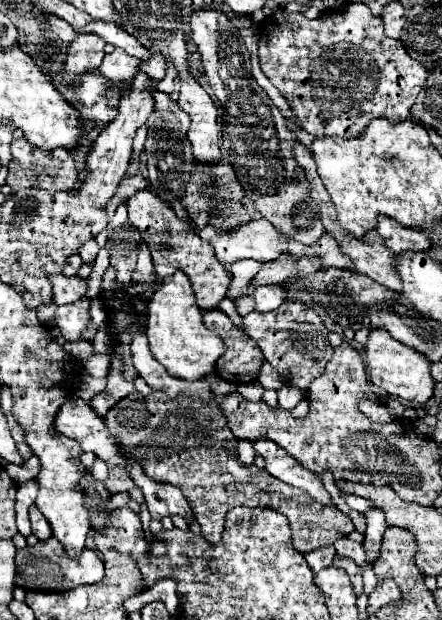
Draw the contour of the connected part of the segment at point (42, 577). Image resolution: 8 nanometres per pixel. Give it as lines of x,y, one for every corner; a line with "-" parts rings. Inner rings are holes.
54,538
38,542
32,548
26,546
24,550
18,550
16,564
18,564
18,586
26,590
38,590
38,592
72,590
76,586
96,584
98,580
104,578
104,562
100,560
96,550
84,550
82,556
78,556
78,560
70,560
64,554
62,544
58,544
58,540

